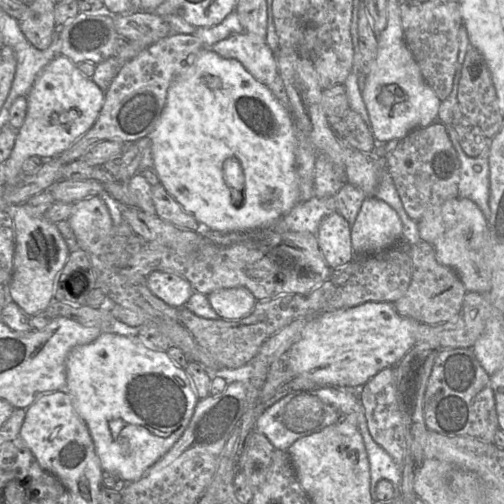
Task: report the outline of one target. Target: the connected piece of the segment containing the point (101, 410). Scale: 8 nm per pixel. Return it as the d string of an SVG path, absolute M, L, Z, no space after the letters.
M104 331L93 342L77 346L70 351L66 360L66 385L64 389L71 396L77 413L88 427L102 470L118 474L126 483L138 480L180 439L199 401L185 369L177 366L166 352L152 349L138 336L119 335L112 331Z

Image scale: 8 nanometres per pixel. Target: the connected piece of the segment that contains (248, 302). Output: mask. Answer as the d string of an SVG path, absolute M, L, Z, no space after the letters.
M244 287L218 289L207 295L208 301L219 316L224 320L238 320L248 315L257 300Z

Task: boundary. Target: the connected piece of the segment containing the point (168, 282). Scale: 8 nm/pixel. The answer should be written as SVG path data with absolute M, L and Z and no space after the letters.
M153 271L146 276L149 290L166 304L181 308L194 293L188 280L182 276L165 271Z

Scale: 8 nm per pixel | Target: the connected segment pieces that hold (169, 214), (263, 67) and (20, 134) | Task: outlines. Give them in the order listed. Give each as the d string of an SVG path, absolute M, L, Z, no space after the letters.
M161 183L151 186L151 195L157 216L176 227L197 231L199 223L182 209Z
M243 31L215 43L210 49L223 58L239 61L256 80L267 86L291 113L291 105L278 73L275 54L266 44L265 38Z
M60 54L39 73L27 97L27 113L17 130L10 156L2 163L2 184L16 185L24 175L22 165L30 156L44 160L57 157L95 123L104 103L104 91L84 76L70 59Z

